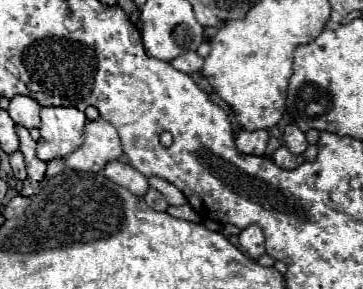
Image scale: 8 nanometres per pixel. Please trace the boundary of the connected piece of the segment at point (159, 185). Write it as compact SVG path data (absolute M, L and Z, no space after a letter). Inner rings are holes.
M151 176L151 178L149 178L149 184L151 184L155 190L159 190L171 206L181 206L181 204L187 202L187 198L183 196L183 192L181 192L179 188L175 188L171 182L167 182L167 180L159 178L159 176Z

